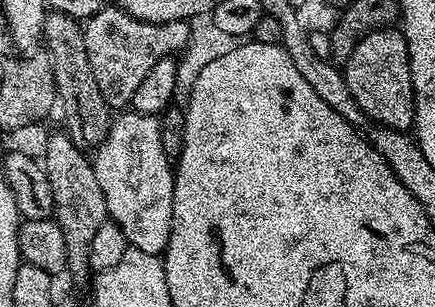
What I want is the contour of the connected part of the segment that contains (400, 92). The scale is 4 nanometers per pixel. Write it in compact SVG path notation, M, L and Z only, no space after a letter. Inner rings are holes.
M401 28L377 29L360 43L344 67L350 98L357 103L367 118L388 129L409 130L414 123L414 88L408 59L408 47Z

